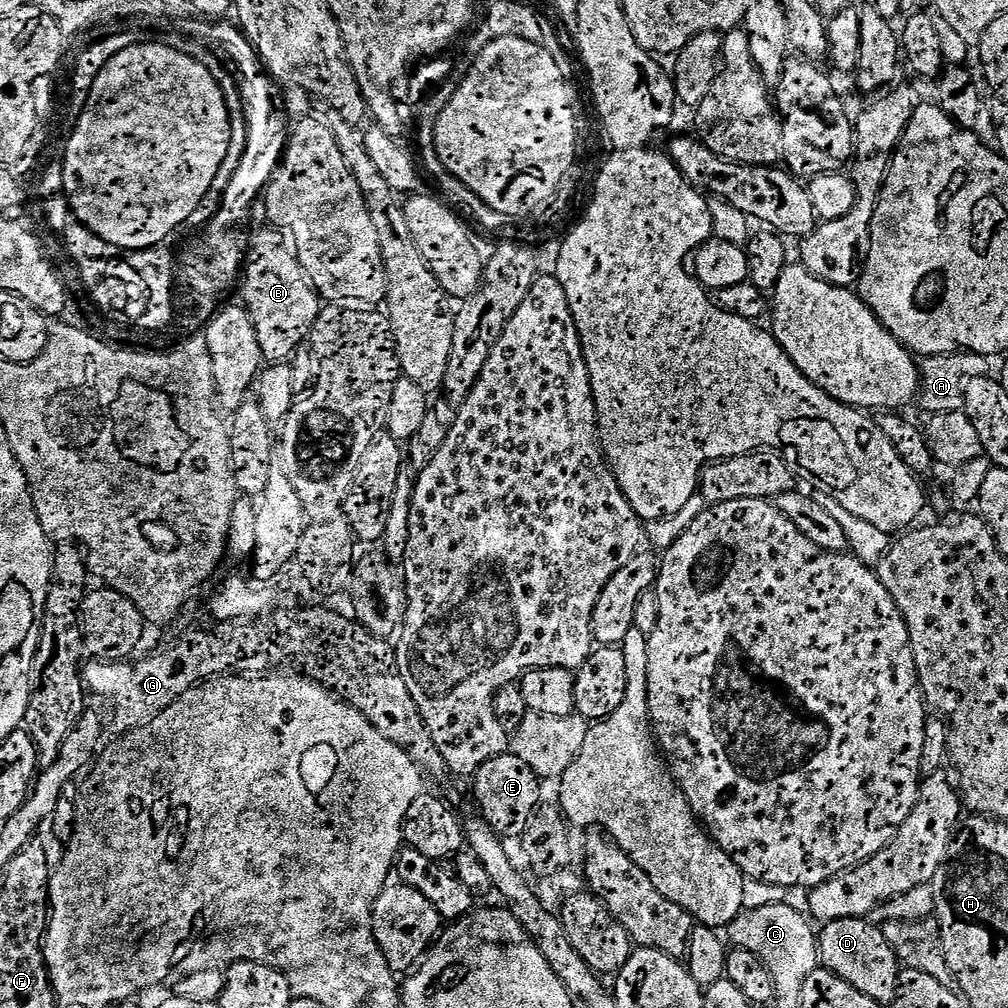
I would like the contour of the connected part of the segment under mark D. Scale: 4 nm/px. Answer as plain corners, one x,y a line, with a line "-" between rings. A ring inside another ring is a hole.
834,916
820,931
816,950
823,967
842,983
872,1000
887,1002
894,990
898,957
885,933
871,919
863,916

